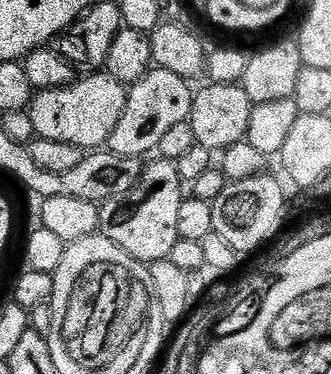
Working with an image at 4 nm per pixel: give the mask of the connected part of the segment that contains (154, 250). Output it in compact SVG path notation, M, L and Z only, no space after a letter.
M156 159L153 165L145 164L138 183L134 183L130 191L122 191L122 195L100 205L99 236L110 239L110 243L122 247L130 259L138 259L146 266L155 261L167 261L174 243L180 241L178 211L185 196L186 189L174 161Z

